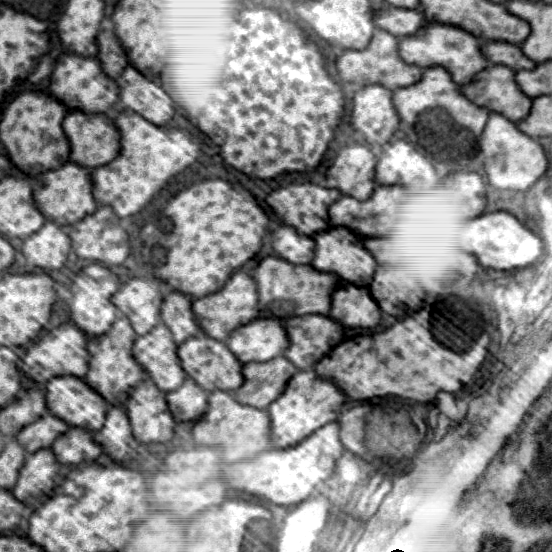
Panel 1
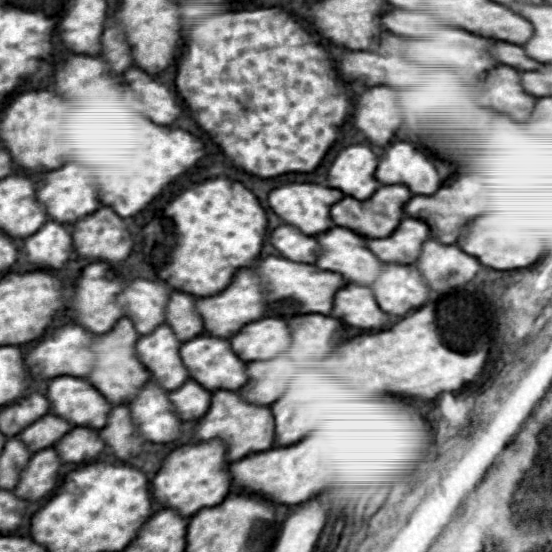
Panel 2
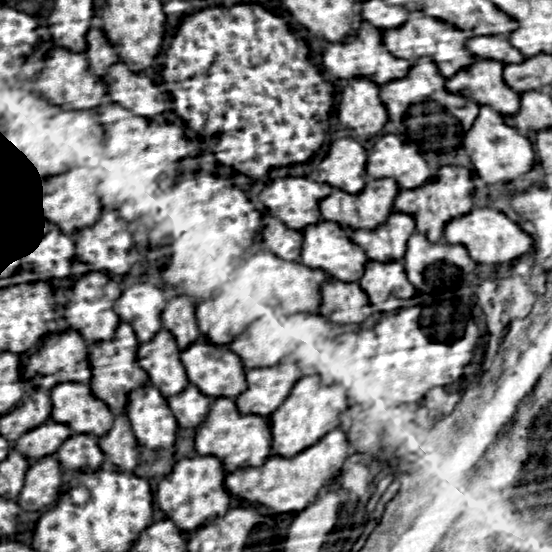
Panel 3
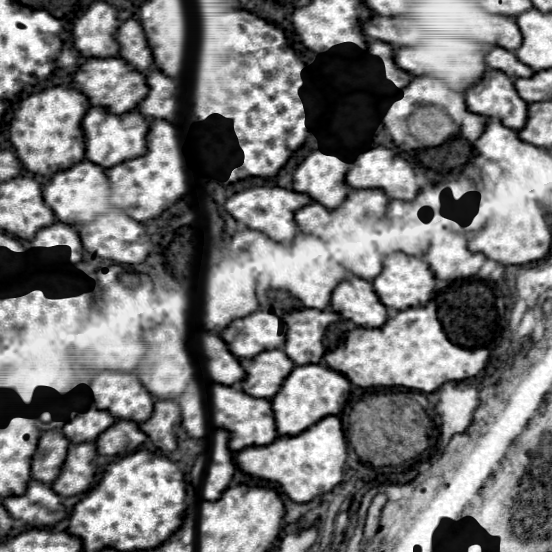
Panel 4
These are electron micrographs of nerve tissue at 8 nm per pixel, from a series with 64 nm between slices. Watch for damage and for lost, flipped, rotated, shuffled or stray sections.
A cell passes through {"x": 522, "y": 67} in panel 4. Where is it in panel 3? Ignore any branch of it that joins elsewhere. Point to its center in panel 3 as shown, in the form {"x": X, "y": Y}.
{"x": 482, "y": 47}

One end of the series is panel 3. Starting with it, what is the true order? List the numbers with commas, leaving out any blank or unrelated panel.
3, 1, 2, 4

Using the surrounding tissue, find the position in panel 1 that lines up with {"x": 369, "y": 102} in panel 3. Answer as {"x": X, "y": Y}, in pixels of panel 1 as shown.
{"x": 376, "y": 108}

